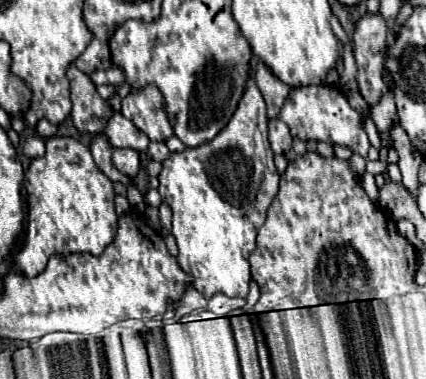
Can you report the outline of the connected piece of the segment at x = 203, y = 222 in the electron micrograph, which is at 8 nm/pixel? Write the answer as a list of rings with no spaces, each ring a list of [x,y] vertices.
[[[251,77],[245,95],[227,127],[215,139],[199,147],[171,153],[159,173],[157,191],[163,203],[173,211],[173,237],[179,247],[177,263],[189,275],[189,285],[205,299],[211,299],[217,293],[243,299],[249,295],[249,253],[255,249],[257,231],[265,223],[267,209],[279,191],[279,173],[267,141],[267,121],[265,101]]]

